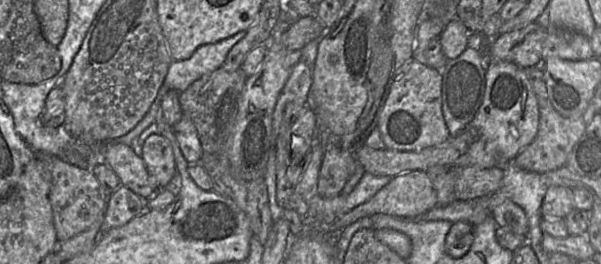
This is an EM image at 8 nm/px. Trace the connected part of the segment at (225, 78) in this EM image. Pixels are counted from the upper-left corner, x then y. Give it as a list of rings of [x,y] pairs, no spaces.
[[[223,68],[202,76],[179,94],[179,103],[183,115],[194,123],[202,147],[201,164],[211,178],[212,191],[233,200],[245,213],[250,228],[263,245],[274,224],[269,207],[267,185],[264,178],[247,181],[233,176],[226,155],[226,142],[235,124],[240,97],[247,80],[240,70],[229,72]]]

